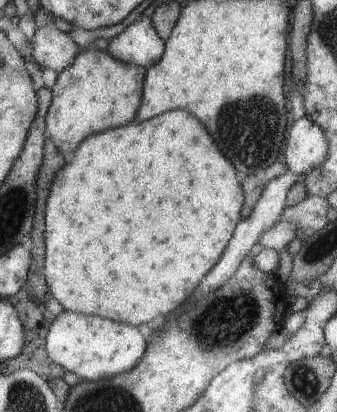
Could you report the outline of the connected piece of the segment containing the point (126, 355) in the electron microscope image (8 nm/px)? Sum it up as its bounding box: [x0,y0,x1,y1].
[46,310,147,380]

